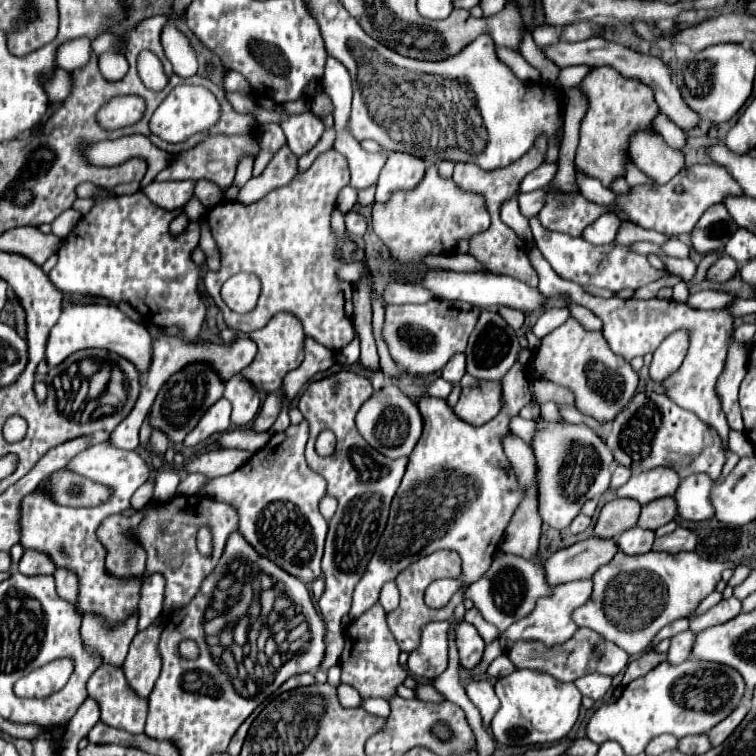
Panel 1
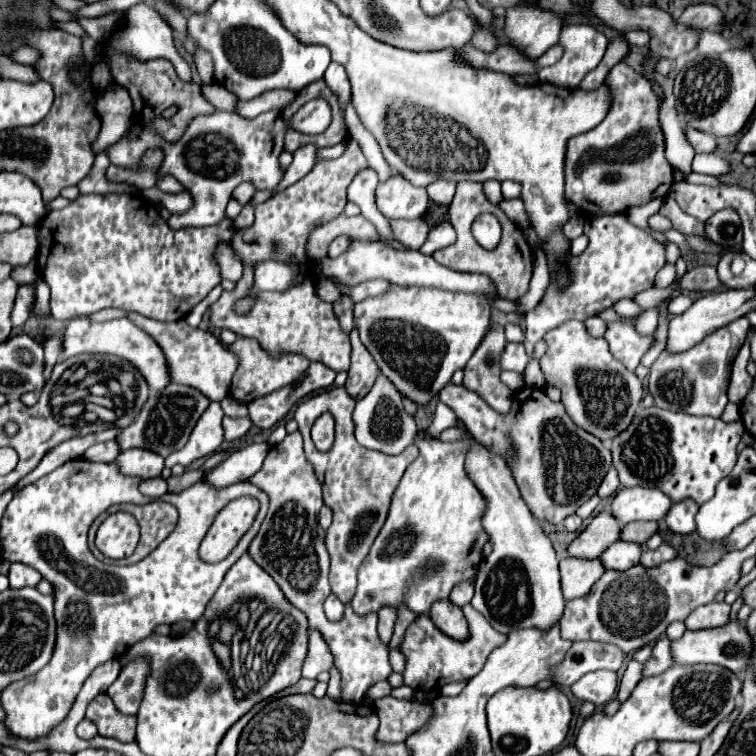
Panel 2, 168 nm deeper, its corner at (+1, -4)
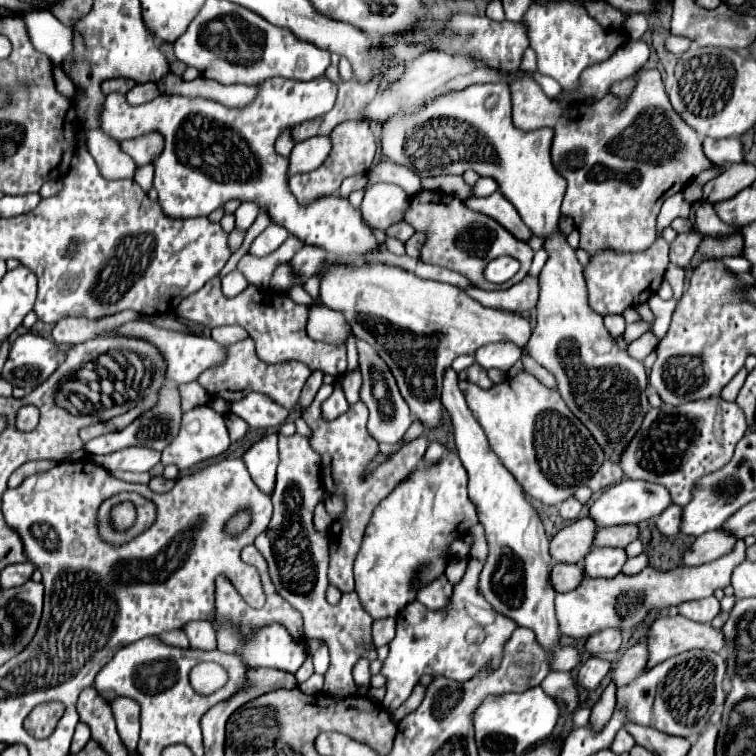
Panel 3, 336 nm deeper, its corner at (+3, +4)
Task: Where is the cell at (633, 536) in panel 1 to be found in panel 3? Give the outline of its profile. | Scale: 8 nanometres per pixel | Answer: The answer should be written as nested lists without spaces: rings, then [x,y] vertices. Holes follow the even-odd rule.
[[[614,547],[592,549],[584,557],[584,565],[582,565],[584,577],[592,577],[592,579],[616,577],[620,573],[624,561],[626,561],[624,549],[614,549]]]

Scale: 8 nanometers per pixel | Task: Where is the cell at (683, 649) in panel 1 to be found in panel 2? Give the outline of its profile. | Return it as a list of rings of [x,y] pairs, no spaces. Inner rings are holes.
[[[662,637],[656,641],[656,645],[652,649],[652,657],[644,665],[644,677],[662,675],[672,665],[674,665],[674,657],[672,657],[672,649],[670,649],[670,639]]]

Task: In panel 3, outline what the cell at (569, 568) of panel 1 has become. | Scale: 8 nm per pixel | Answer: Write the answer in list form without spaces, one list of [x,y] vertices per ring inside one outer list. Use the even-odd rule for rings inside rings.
[[[560,563],[552,567],[550,581],[556,593],[566,593],[578,587],[582,581],[582,567],[580,565],[570,565],[570,563]]]

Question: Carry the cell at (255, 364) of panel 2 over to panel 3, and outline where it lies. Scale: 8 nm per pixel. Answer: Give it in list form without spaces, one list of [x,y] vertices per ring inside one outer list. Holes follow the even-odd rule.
[[[244,339],[244,341],[228,347],[228,359],[224,365],[204,371],[196,381],[206,389],[208,395],[222,397],[230,403],[238,401],[240,395],[244,395],[246,391],[260,391],[260,393],[268,395],[272,401],[276,401],[278,405],[282,405],[284,409],[292,409],[296,405],[298,395],[300,395],[306,379],[310,377],[310,373],[312,371],[304,363],[298,363],[298,361],[286,361],[286,363],[278,363],[278,365],[268,365],[268,363],[260,361],[254,351],[254,341]]]

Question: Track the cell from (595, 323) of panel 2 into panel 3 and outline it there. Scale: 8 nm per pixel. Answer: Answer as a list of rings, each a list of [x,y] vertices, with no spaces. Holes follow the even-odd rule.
[[[608,315],[604,317],[604,325],[612,337],[620,337],[624,333],[624,317],[622,315]]]

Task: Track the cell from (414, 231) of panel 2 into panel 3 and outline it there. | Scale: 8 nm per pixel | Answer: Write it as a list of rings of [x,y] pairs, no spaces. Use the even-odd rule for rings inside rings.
[[[400,221],[400,223],[394,223],[388,231],[386,231],[388,237],[396,237],[400,239],[402,243],[406,243],[412,235],[414,235],[414,227],[410,227],[406,221]]]

